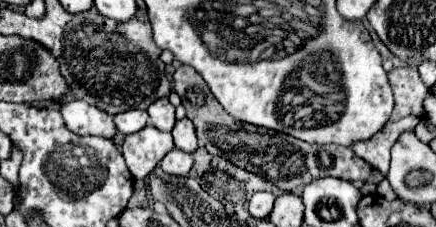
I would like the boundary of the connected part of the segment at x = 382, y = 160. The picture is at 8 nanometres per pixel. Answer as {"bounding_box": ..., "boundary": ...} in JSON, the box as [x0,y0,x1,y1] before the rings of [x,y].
{"bounding_box":[351,117,419,173],"boundary":[[[405,117],[397,123],[387,123],[375,137],[367,139],[367,141],[355,141],[355,145],[351,145],[351,149],[365,159],[373,169],[377,169],[379,173],[387,173],[389,171],[389,151],[395,145],[395,141],[401,137],[401,133],[405,133],[407,129],[415,129],[419,123],[417,117]]]}

